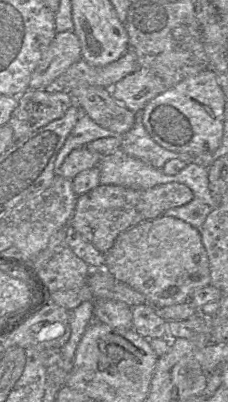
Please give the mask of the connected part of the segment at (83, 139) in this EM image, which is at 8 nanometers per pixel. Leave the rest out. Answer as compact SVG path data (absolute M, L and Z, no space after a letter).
M81 114L54 161L55 176L57 170L61 167L65 158L72 150L86 146L88 143L97 139L113 136L118 135L110 130L102 128L87 115Z

